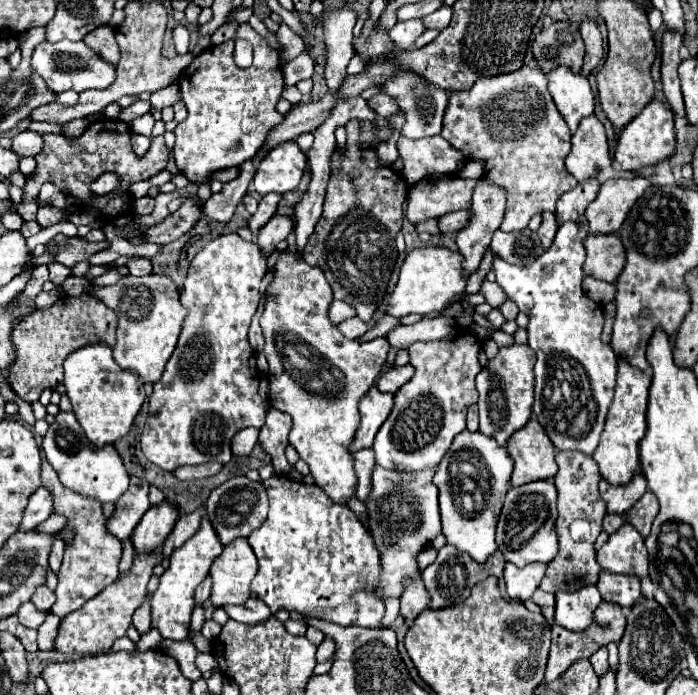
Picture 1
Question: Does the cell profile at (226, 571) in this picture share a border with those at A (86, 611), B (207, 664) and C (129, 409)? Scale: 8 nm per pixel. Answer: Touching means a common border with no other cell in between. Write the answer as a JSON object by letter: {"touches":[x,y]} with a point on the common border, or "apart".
{"A":"apart","B":"apart","C":"apart"}

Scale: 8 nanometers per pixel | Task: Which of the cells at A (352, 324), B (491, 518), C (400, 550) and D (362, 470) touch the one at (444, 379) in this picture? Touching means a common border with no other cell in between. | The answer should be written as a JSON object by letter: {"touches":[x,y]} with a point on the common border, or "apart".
{"A":"apart","B":{"touches":[449,446]},"C":{"touches":[404,472]},"D":{"touches":[374,456]}}

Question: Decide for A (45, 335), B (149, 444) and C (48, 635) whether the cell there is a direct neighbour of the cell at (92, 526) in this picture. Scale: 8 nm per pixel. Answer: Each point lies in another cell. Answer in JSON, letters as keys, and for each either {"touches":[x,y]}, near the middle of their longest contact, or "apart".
{"A":"apart","B":"apart","C":{"touches":[55,615]}}

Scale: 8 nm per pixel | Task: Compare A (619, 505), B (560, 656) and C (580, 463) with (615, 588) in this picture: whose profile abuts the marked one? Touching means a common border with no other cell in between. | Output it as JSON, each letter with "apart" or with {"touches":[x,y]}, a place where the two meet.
{"A":"apart","B":{"touches":[615,604]},"C":{"touches":[599,576]}}

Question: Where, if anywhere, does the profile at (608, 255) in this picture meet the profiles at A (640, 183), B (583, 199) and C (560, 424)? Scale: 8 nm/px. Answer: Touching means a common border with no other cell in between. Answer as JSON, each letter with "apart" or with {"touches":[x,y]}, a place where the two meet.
{"A":{"touches":[602,233]},"B":"apart","C":{"touches":[584,257]}}

